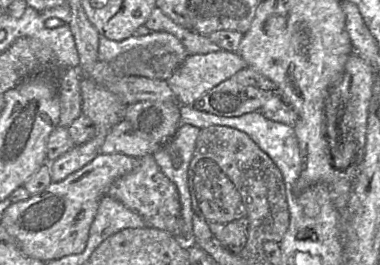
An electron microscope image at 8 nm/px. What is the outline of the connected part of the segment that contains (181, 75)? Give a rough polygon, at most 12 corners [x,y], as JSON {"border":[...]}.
{"border":[[236,52],[188,55],[167,84],[180,105],[245,68]]}

